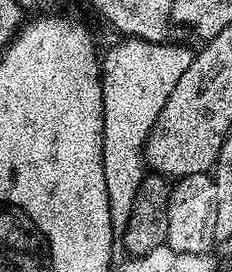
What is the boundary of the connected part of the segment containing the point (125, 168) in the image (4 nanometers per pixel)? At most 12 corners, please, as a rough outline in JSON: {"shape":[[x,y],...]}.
{"shape":[[120,42],[102,57],[102,171],[113,238],[144,145],[193,50]]}

